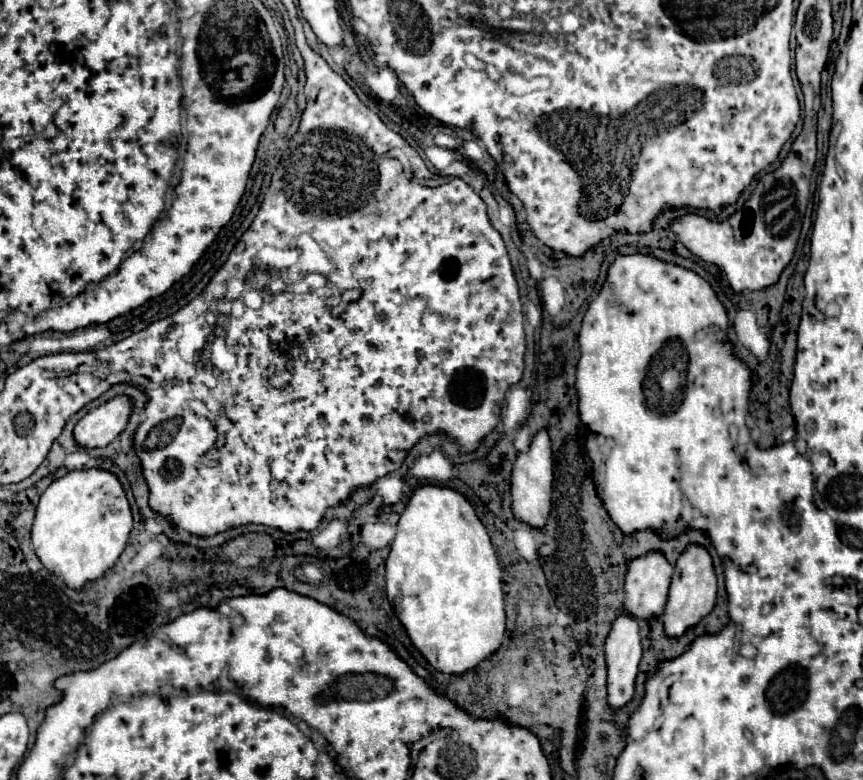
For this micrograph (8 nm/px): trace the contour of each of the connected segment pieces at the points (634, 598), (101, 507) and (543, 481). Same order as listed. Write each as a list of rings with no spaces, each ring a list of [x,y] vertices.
[[[646,552],[628,564],[624,610],[640,620],[660,616],[668,598],[674,566],[662,552]]]
[[[102,468],[74,470],[54,480],[40,496],[32,528],[32,548],[50,572],[62,576],[70,588],[80,590],[86,582],[100,578],[114,566],[132,526],[130,502],[114,472]]]
[[[540,430],[528,448],[526,454],[518,454],[512,470],[512,512],[518,520],[542,528],[548,520],[550,508],[552,508],[552,448],[550,448],[550,436],[546,430]]]

